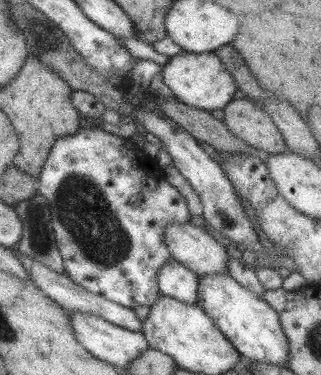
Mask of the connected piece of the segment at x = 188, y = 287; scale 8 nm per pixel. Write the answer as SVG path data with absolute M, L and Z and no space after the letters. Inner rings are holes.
M172 258L161 265L157 273L157 286L165 297L196 305L198 277Z

